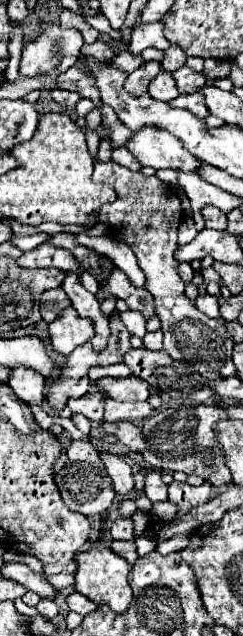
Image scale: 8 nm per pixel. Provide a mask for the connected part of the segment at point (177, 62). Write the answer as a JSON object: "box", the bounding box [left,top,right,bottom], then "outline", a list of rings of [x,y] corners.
{"box":[161,46,187,74],"outline":[[[171,46],[169,50],[165,50],[165,60],[161,64],[163,64],[163,70],[171,74],[171,72],[179,70],[185,64],[185,60],[187,60],[185,52],[179,46]]]}

